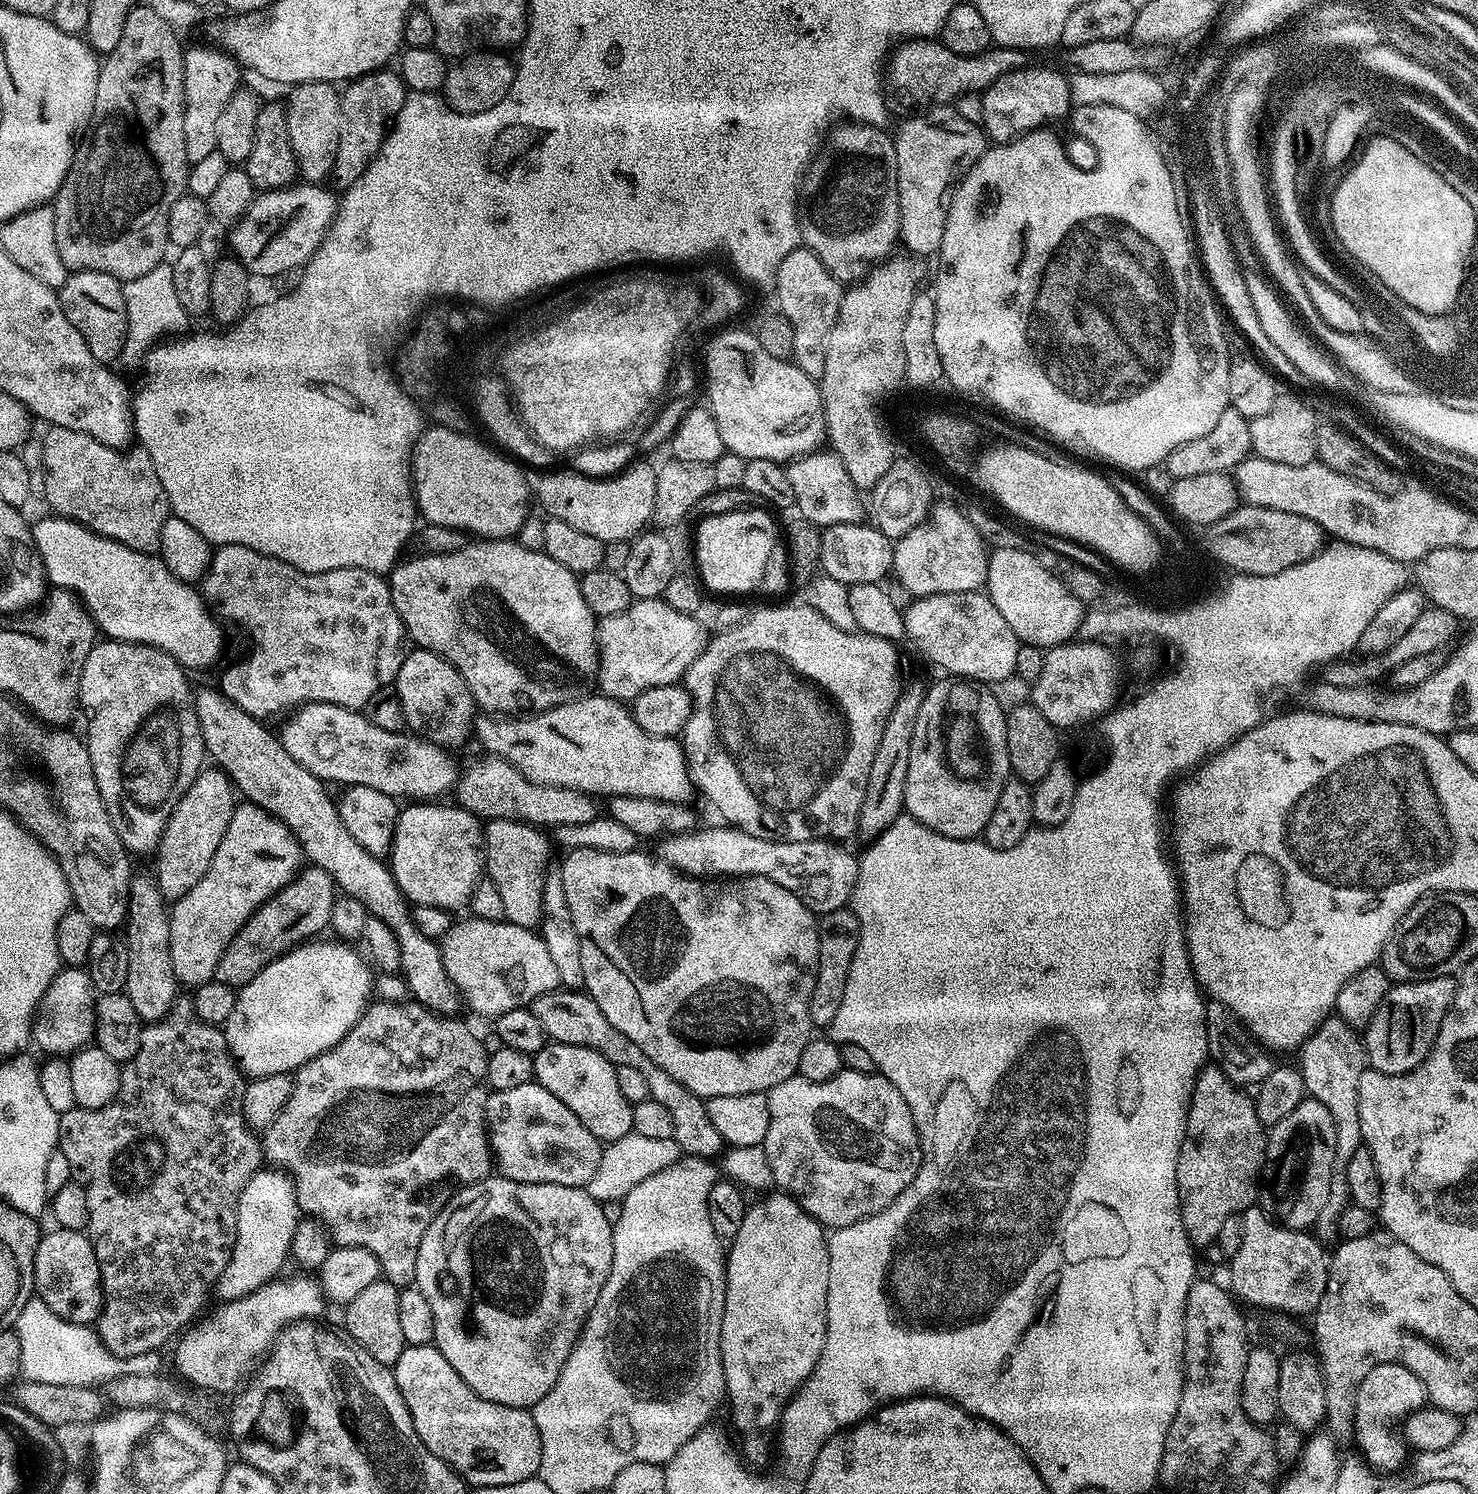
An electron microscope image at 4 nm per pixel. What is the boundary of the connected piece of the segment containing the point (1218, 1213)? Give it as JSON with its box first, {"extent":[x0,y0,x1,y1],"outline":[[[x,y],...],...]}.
{"extent":[1176,1066,1268,1246],"outline":[[[1217,1066],[1201,1068],[1196,1075],[1196,1081],[1192,1084],[1192,1097],[1184,1127],[1184,1141],[1180,1147],[1176,1167],[1176,1189],[1186,1234],[1196,1246],[1213,1243],[1218,1230],[1222,1230],[1223,1224],[1226,1223],[1226,1218],[1239,1216],[1257,1203],[1256,1183],[1262,1180],[1268,1137],[1266,1125],[1258,1118],[1255,1099],[1244,1092],[1247,1091],[1241,1085],[1235,1084]]]}

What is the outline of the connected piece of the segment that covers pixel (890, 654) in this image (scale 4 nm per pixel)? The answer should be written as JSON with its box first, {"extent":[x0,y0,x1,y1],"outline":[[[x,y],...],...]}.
{"extent":[682,602,902,842],"outline":[[[787,602],[781,608],[760,608],[747,613],[747,619],[729,632],[717,632],[705,643],[698,658],[688,667],[686,687],[692,696],[692,713],[682,733],[684,760],[692,776],[695,791],[700,792],[716,807],[725,825],[740,828],[767,840],[831,840],[844,842],[847,836],[856,836],[860,827],[860,811],[866,798],[866,786],[875,751],[879,748],[883,728],[894,709],[895,700],[902,689],[900,682],[900,656],[891,640],[870,636],[864,631],[846,634],[822,614],[810,608]]]}

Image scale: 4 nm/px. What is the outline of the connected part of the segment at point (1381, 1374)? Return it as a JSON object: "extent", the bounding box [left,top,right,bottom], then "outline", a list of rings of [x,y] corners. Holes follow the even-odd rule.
{"extent":[1354,1364,1428,1474],"outline":[[[1401,1364],[1374,1366],[1356,1391],[1354,1402],[1354,1441],[1360,1447],[1359,1455],[1368,1468],[1380,1474],[1396,1474],[1410,1453],[1406,1436],[1401,1429],[1409,1417],[1425,1407],[1428,1391],[1410,1369]],[[1400,1428],[1400,1432],[1399,1432]]]}

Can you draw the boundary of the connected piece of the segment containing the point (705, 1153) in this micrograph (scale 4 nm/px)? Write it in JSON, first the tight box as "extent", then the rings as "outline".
{"extent":[530,990,725,1158],"outline":[[[583,990],[547,992],[534,998],[530,1007],[549,1041],[570,1046],[586,1046],[602,1054],[612,1064],[635,1066],[646,1078],[646,1086],[650,1086],[651,1099],[662,1102],[662,1106],[666,1106],[666,1110],[669,1111],[670,1118],[674,1121],[672,1139],[680,1147],[681,1153],[701,1158],[714,1158],[721,1153],[725,1142],[718,1134],[718,1130],[714,1130],[714,1122],[710,1122],[705,1097],[686,1090],[686,1086],[682,1086],[682,1082],[677,1082],[675,1078],[670,1078],[670,1074],[666,1074],[662,1066],[654,1066],[654,1062],[650,1062],[650,1057],[642,1049],[634,1042],[630,1042],[630,1038],[626,1038],[622,1030],[617,1030],[606,1019],[606,1014],[598,1010],[598,1002],[589,998],[587,992]]]}

